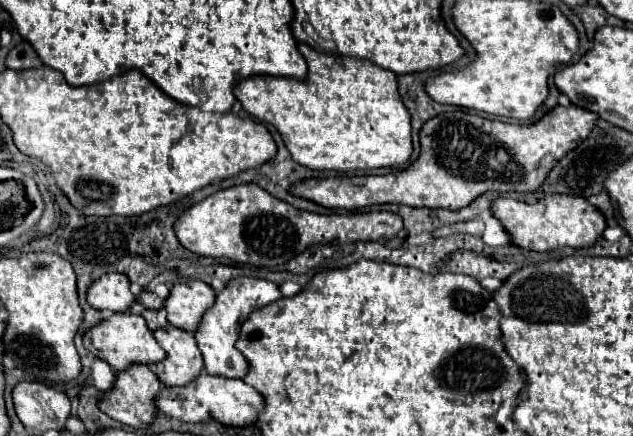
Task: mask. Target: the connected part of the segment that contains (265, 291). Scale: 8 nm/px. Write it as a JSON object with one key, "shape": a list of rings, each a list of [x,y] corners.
{"shape":[[[250,276],[232,278],[224,286],[224,290],[216,292],[216,300],[214,300],[212,308],[208,308],[204,312],[200,324],[194,332],[194,338],[196,338],[202,358],[204,358],[204,370],[208,374],[226,376],[226,378],[244,378],[244,374],[248,372],[248,362],[234,346],[238,340],[238,326],[240,326],[240,322],[244,322],[248,318],[248,314],[252,310],[262,308],[268,302],[276,302],[278,298],[282,298],[282,294],[274,282],[268,282],[262,278],[250,278]]]}

